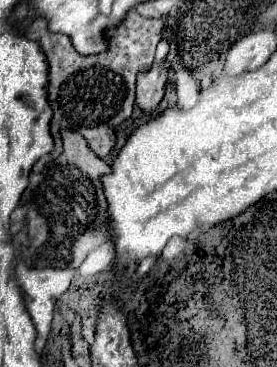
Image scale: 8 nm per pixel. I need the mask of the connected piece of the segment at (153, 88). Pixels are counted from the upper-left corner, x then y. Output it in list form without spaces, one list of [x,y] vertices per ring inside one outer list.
[[[153,63],[145,71],[137,73],[137,105],[145,111],[155,111],[163,99],[167,83],[167,67],[163,63]]]

